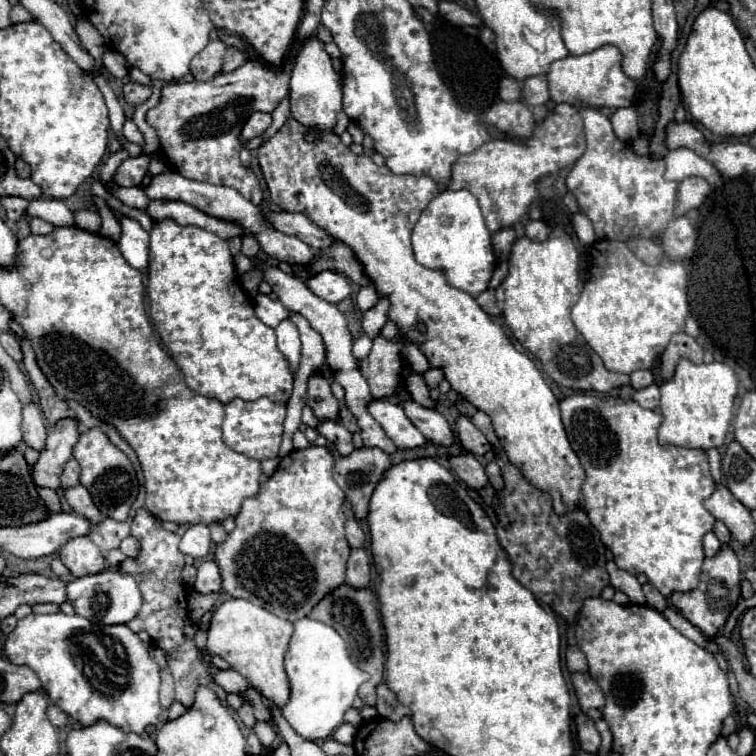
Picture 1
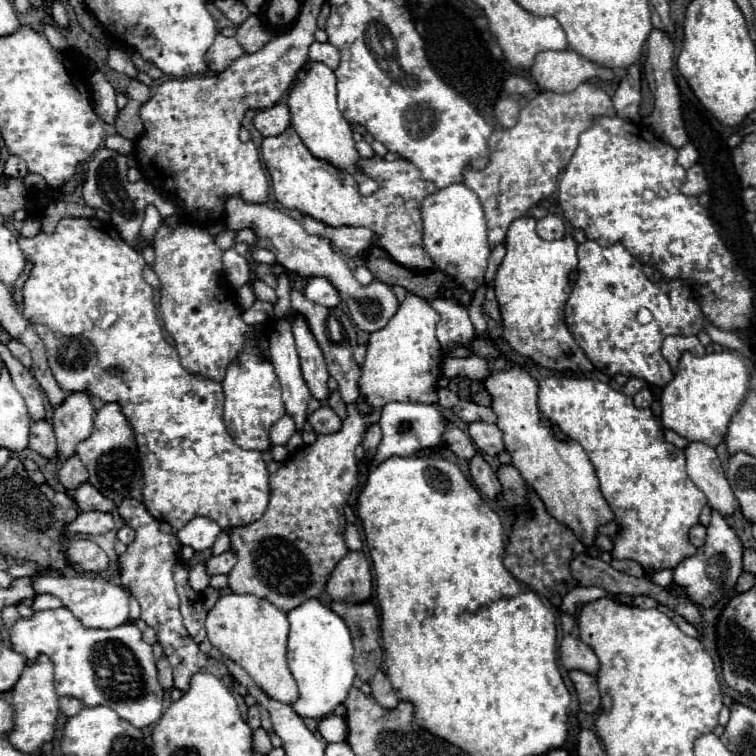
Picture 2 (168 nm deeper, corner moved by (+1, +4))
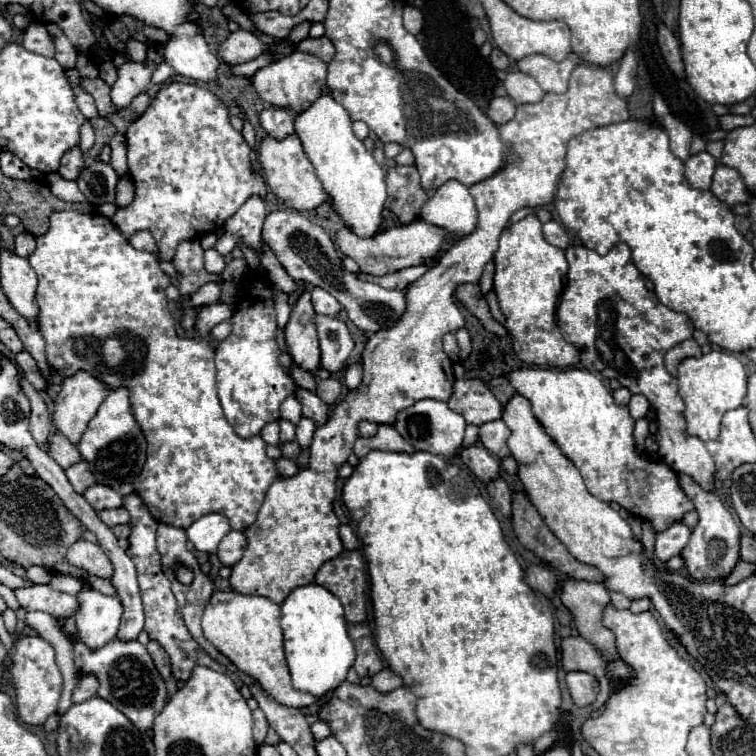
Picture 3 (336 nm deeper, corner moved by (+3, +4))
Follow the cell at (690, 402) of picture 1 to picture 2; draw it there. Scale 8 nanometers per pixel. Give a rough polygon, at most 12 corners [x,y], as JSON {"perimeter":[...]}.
{"perimeter":[[730,351],[684,353],[662,389],[662,427],[722,443],[748,393]]}

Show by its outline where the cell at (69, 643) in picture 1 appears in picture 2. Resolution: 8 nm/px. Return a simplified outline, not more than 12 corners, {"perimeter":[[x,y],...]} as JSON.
{"perimeter":[[66,607],[10,627],[52,659],[56,693],[138,729],[162,717],[152,645],[136,625],[86,629]]}

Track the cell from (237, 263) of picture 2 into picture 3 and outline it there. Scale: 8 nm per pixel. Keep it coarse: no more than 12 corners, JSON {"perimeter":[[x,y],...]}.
{"perimeter":[[216,249],[204,253],[208,273],[222,273],[226,263]]}

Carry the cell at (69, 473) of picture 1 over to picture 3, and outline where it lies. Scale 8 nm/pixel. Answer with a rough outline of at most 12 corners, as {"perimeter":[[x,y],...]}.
{"perimeter":[[84,459],[68,467],[66,475],[76,493],[96,483]]}

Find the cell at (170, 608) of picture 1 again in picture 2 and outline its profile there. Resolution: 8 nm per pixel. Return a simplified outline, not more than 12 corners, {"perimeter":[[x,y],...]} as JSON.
{"perimeter":[[126,499],[136,539],[120,555],[120,583],[138,599],[174,667],[174,687],[224,663],[186,633],[172,567],[180,541],[148,509]]}

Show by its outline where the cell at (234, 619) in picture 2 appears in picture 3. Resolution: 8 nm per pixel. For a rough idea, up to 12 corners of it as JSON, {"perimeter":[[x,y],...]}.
{"perimeter":[[216,591],[202,631],[286,707],[316,697],[292,687],[280,607]]}

